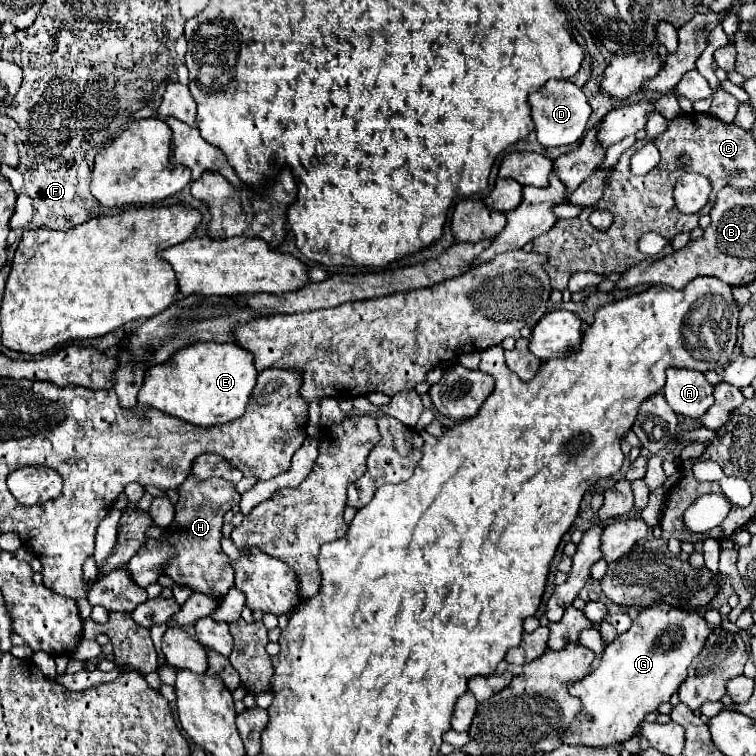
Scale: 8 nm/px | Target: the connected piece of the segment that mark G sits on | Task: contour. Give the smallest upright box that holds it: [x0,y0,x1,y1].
[562,602,712,748]

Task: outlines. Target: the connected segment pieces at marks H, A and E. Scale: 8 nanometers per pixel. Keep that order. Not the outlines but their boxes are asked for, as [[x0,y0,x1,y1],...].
[[148,476,240,596],[664,368,714,418],[138,342,258,426]]

